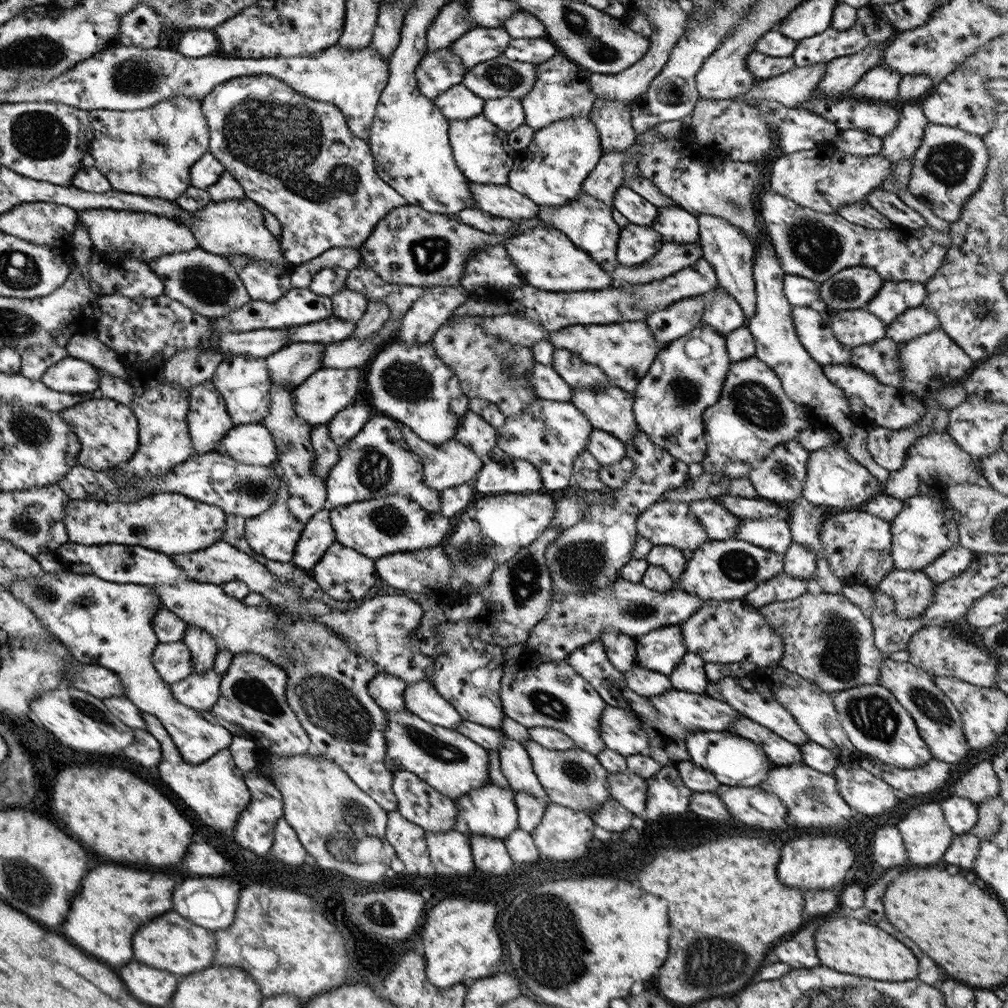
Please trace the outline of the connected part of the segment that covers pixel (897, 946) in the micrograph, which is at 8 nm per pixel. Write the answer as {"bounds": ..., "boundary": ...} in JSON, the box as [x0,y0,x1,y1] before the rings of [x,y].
{"bounds":[815,916,917,982],"boundary":[[[833,916],[823,920],[815,934],[815,952],[817,958],[823,966],[845,972],[845,974],[855,974],[855,976],[865,976],[873,980],[889,980],[889,982],[903,982],[911,980],[917,976],[917,960],[905,948],[901,942],[885,934],[883,930],[863,924],[855,918],[845,918],[845,916]]]}

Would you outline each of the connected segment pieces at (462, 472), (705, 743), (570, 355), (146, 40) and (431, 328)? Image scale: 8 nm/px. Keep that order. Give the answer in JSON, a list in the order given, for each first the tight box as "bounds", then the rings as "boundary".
[{"bounds":[397,423,481,492],"boundary":[[[397,423],[403,440],[409,445],[409,448],[419,455],[422,462],[422,473],[424,483],[433,490],[441,492],[445,488],[451,488],[467,482],[475,477],[476,472],[481,468],[481,459],[466,446],[463,446],[454,438],[444,442],[442,445],[431,444],[422,441],[414,432],[411,432],[404,424]]]},{"bounds":[685,730,774,787],"boundary":[[[727,730],[690,732],[685,737],[688,760],[703,770],[710,771],[721,785],[752,787],[758,785],[774,765],[754,742]]]},{"bounds":[550,349,609,389],"boundary":[[[554,349],[550,367],[571,388],[605,389],[609,386],[598,366],[583,362],[577,354],[565,349]]]},{"bounds":[118,4,163,50],"boundary":[[[146,4],[134,6],[119,17],[118,44],[149,50],[159,44],[159,28],[163,23],[155,9]]]},{"bounds":[399,285,467,345],"boundary":[[[461,285],[425,287],[400,318],[399,340],[418,345],[430,343],[433,333],[453,316],[453,308],[462,304],[467,295]]]}]

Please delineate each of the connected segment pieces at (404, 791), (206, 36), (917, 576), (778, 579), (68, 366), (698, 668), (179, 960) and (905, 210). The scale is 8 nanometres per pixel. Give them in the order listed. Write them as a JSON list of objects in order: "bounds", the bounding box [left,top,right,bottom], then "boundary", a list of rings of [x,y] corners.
[{"bounds":[392,770,456,832],"boundary":[[[407,770],[397,771],[392,774],[392,794],[396,798],[395,812],[407,822],[420,826],[425,831],[445,832],[454,829],[456,821],[456,806],[453,799],[441,794],[426,782],[423,782],[416,774]]]},{"bounds":[175,28,219,58],"boundary":[[[191,28],[179,38],[175,51],[189,58],[213,55],[219,51],[219,41],[214,29]]]},{"bounds":[877,569,935,620],"boundary":[[[891,569],[881,578],[877,590],[891,596],[893,612],[901,620],[917,618],[931,604],[935,583],[927,579],[921,571]]]},{"bounds":[744,572,821,608],"boundary":[[[781,572],[769,580],[759,583],[744,599],[750,606],[761,608],[770,602],[794,600],[804,593],[815,595],[821,593],[821,588],[817,586],[817,582],[813,578],[803,582],[799,578],[793,578],[793,576]]]},{"bounds":[39,357,99,394],"boundary":[[[63,357],[48,366],[39,378],[47,388],[58,393],[87,394],[99,388],[97,368],[75,357]]]},{"bounds":[667,652,708,694],"boundary":[[[687,652],[667,676],[672,688],[683,692],[704,694],[708,680],[703,672],[703,664],[697,654]]]},{"bounds":[133,912,215,974],"boundary":[[[167,912],[155,918],[153,922],[147,922],[133,934],[133,956],[153,968],[167,970],[171,974],[191,974],[197,970],[203,970],[211,964],[215,952],[215,938],[213,932],[209,932],[202,926],[197,926],[176,912]]]},{"bounds":[864,189,925,229],"boundary":[[[873,189],[864,198],[864,202],[890,220],[895,227],[916,229],[925,225],[921,215],[906,206],[895,193]]]}]

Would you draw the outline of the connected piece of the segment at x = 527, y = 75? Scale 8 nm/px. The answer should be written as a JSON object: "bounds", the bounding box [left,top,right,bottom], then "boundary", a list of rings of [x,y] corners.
{"bounds":[460,54,535,101],"boundary":[[[501,54],[464,71],[460,83],[483,101],[493,98],[521,100],[530,91],[535,77],[535,65],[509,60]]]}

